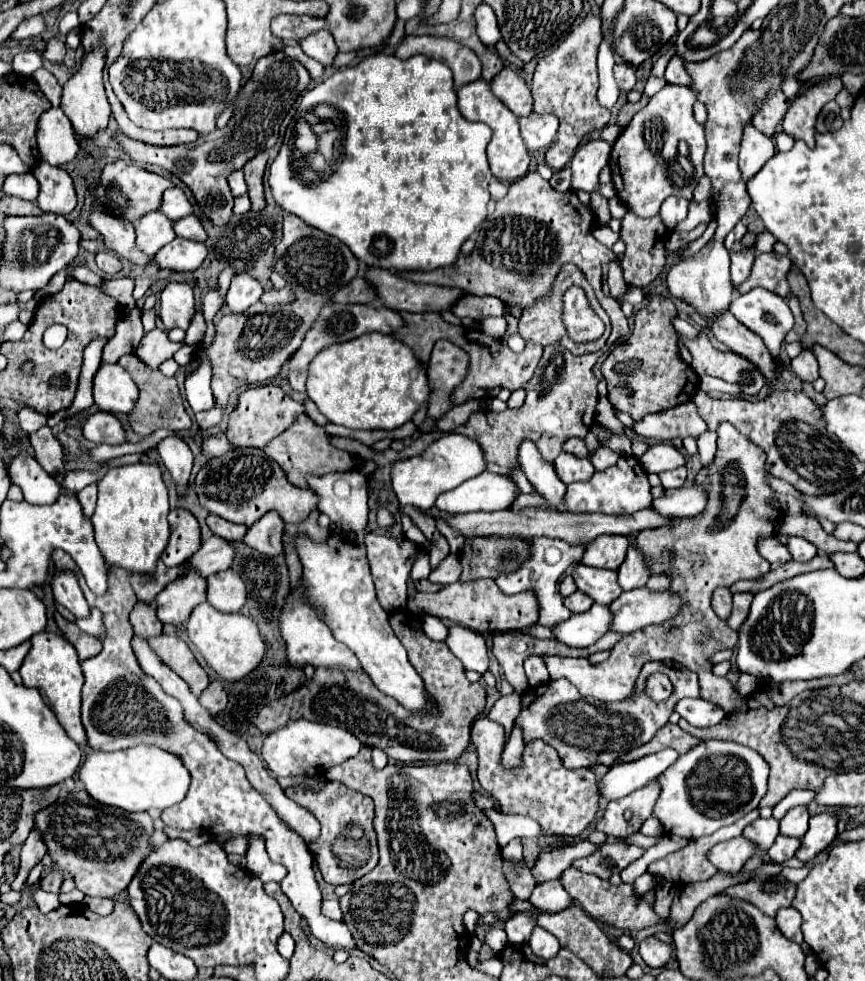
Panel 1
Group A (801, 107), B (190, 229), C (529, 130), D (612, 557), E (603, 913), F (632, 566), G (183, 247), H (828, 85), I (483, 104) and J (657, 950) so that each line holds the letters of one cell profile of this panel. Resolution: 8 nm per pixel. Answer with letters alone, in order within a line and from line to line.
A H
B
C
D
E
F
G
I
J

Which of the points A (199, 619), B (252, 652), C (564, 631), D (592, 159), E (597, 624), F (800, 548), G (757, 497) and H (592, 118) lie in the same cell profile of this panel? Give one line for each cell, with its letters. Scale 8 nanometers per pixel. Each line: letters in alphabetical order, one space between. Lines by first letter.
A B
C E
D
F
G
H

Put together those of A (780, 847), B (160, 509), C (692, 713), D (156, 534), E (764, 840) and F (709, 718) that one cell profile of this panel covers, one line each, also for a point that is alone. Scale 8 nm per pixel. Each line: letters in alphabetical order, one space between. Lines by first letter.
A
B D
C F
E

